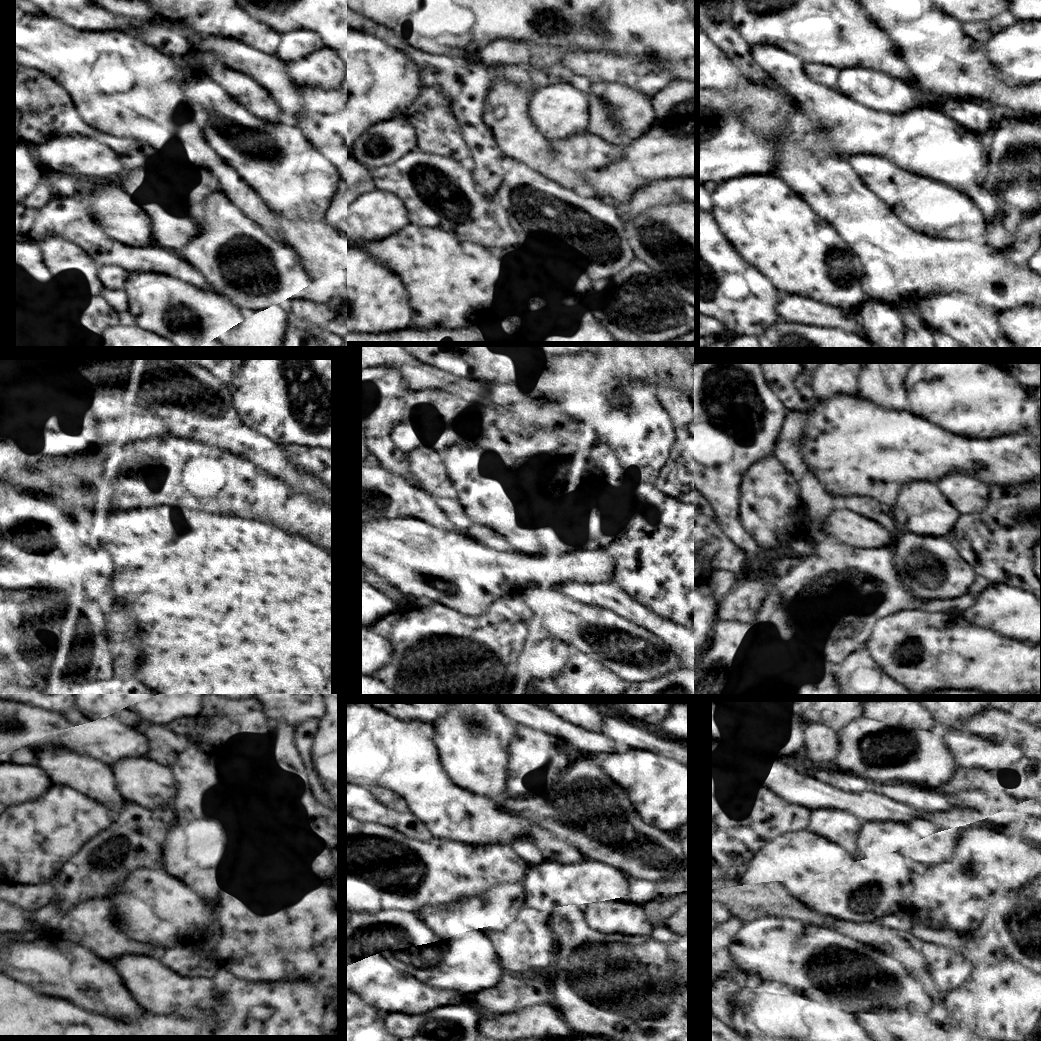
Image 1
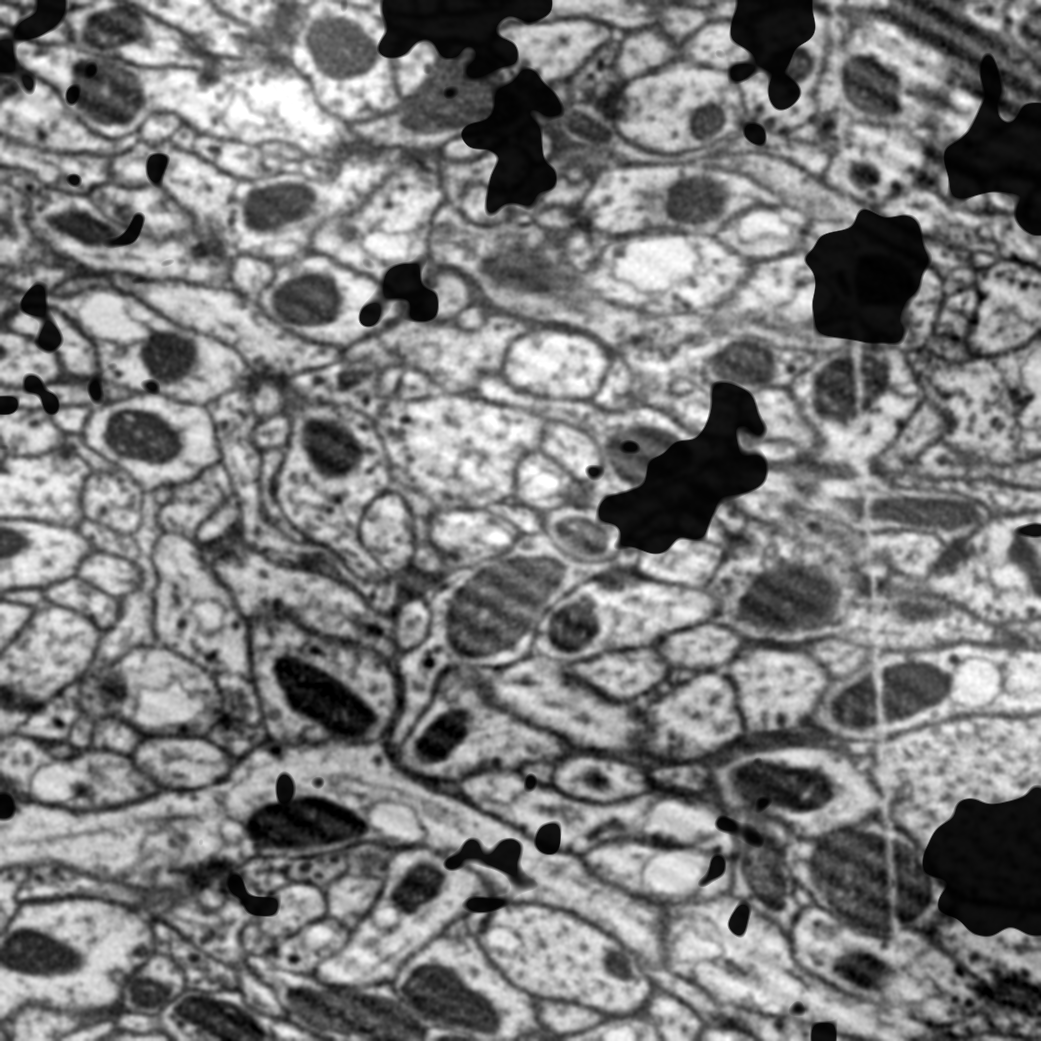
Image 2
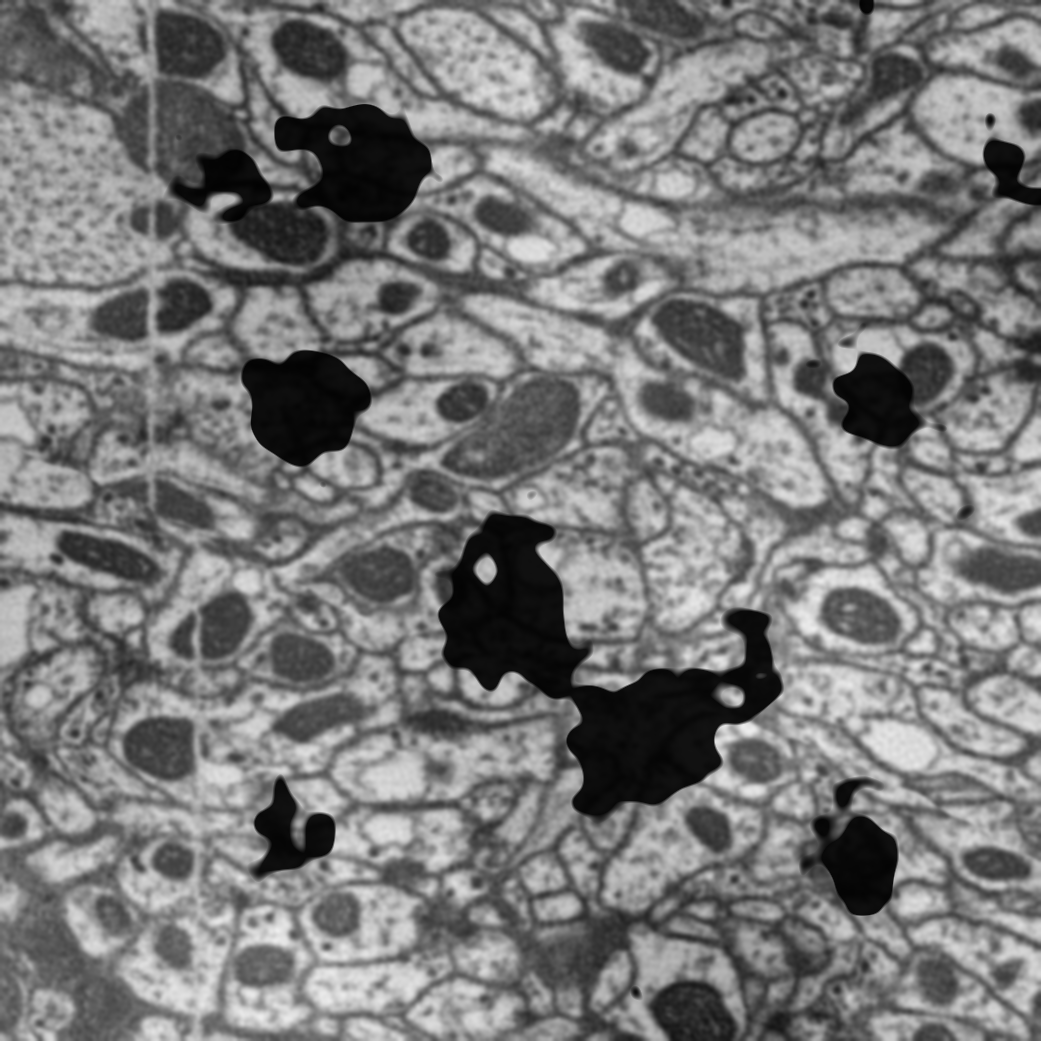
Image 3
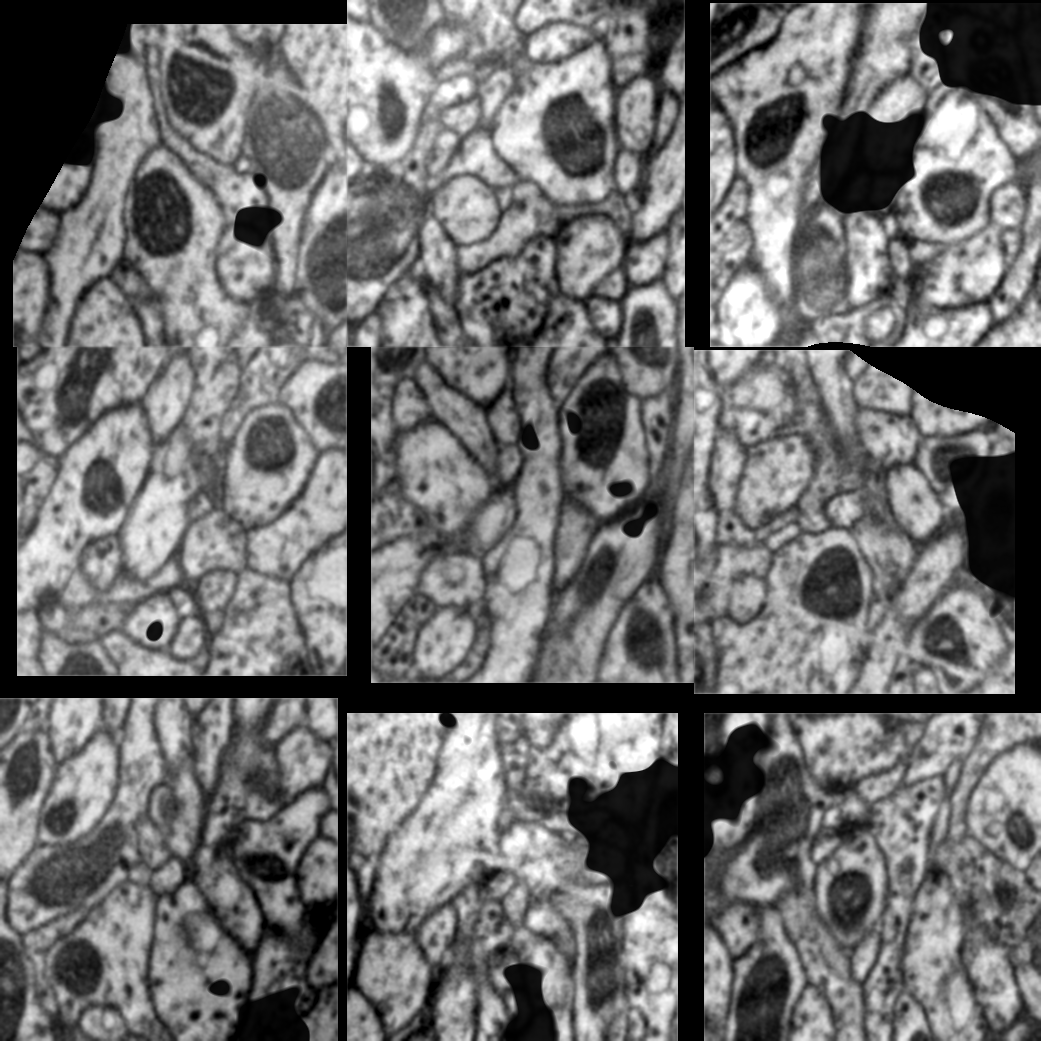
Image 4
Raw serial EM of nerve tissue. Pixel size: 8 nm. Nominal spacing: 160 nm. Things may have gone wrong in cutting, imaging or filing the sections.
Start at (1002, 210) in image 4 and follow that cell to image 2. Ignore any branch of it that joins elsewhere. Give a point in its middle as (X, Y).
(73, 593)

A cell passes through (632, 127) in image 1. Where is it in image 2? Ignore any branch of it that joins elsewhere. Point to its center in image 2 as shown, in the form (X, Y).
(348, 898)

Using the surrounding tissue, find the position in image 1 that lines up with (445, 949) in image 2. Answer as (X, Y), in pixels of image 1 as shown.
(677, 196)

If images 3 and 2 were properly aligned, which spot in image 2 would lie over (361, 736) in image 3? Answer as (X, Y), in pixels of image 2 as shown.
(689, 301)

